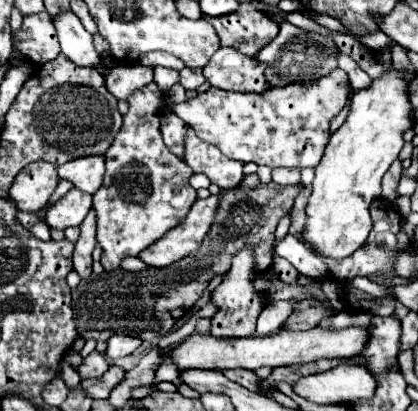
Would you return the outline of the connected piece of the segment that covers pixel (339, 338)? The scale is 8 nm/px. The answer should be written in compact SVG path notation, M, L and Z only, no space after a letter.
M312 328L308 332L288 332L280 330L270 336L256 336L256 338L214 338L192 334L184 344L172 350L172 360L182 368L248 368L256 370L260 366L292 366L292 364L308 364L322 358L352 358L360 356L368 344L370 332L368 328L342 328L342 330L324 330Z

